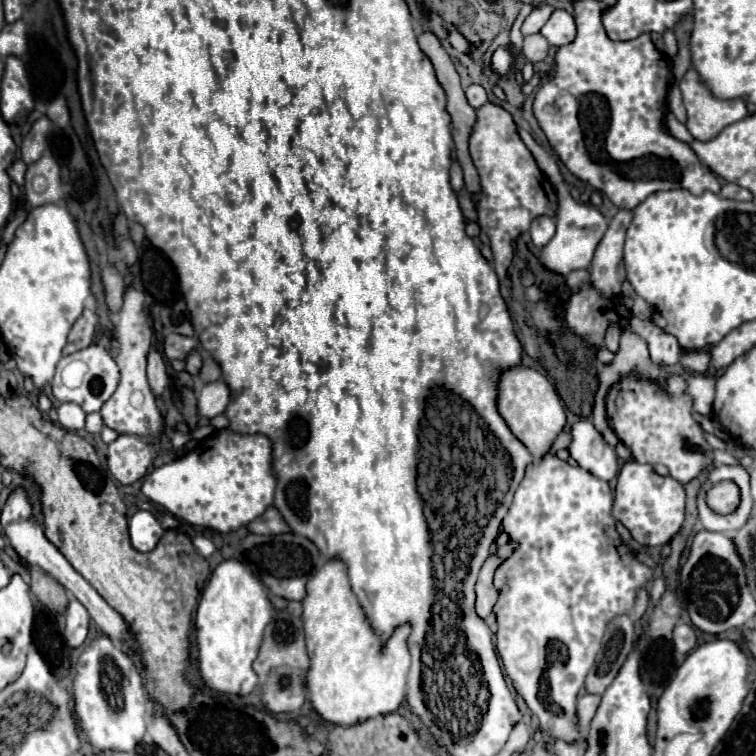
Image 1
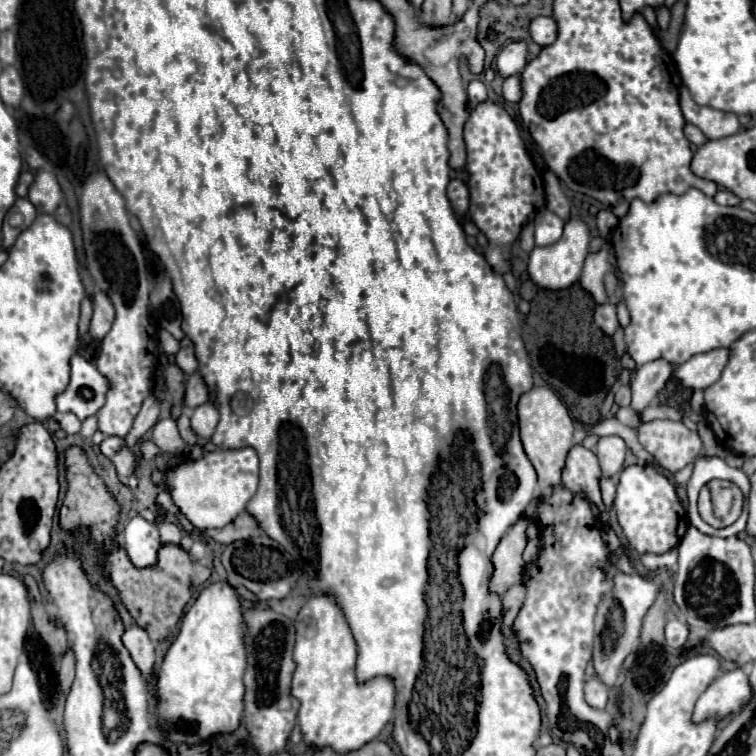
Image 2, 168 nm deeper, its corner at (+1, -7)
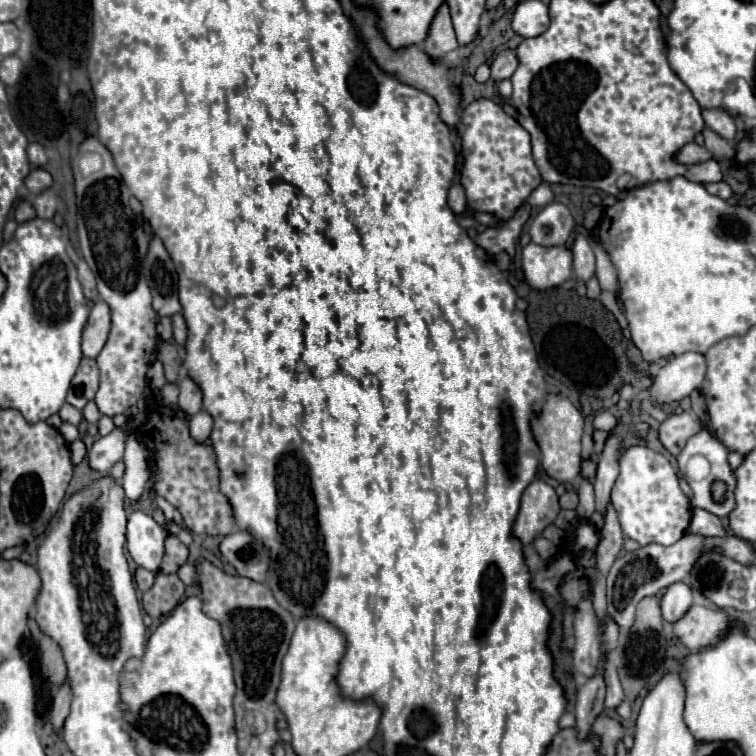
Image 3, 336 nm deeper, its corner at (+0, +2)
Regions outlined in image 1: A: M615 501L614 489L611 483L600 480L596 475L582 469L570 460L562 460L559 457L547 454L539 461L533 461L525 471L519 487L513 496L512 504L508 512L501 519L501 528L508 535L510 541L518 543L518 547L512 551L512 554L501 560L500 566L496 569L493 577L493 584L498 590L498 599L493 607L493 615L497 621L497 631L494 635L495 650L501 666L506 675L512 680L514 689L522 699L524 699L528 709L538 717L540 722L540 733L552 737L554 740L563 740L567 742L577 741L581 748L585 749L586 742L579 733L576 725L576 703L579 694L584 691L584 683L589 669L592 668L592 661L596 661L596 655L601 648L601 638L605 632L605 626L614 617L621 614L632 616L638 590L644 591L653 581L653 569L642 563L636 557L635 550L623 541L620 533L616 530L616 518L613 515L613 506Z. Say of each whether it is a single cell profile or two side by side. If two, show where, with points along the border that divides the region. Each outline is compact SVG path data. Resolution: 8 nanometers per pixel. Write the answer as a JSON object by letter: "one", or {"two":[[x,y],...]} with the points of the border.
{"A":"one"}

